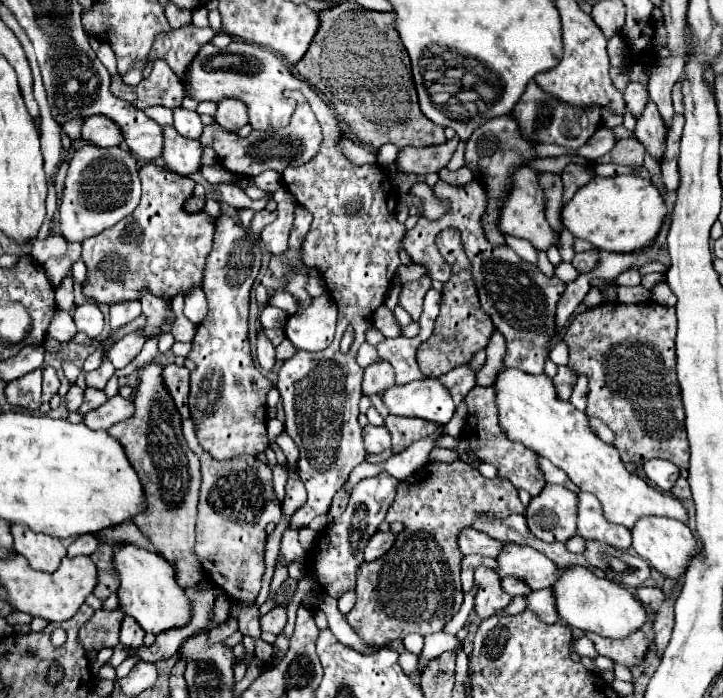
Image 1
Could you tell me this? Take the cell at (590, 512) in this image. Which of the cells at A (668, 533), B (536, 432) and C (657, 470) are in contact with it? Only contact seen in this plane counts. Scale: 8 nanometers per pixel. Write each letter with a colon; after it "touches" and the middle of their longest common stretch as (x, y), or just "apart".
A: touches (631, 540)
B: touches (603, 511)
C: apart

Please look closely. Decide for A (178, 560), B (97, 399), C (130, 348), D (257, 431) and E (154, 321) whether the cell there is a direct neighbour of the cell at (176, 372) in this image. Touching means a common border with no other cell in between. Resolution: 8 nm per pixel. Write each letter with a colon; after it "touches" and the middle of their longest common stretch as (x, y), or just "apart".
A: touches (169, 394)
B: apart
C: apart
D: touches (188, 395)
E: apart

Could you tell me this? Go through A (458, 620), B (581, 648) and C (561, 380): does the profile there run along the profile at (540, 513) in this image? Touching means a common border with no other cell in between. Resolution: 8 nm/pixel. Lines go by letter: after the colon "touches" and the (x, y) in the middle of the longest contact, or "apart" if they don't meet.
A: apart
B: apart
C: apart

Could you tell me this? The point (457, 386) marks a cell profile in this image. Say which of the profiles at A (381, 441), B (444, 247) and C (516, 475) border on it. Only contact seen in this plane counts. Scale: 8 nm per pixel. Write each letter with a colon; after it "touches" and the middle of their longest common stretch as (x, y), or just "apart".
A: apart
B: touches (452, 370)
C: touches (468, 392)

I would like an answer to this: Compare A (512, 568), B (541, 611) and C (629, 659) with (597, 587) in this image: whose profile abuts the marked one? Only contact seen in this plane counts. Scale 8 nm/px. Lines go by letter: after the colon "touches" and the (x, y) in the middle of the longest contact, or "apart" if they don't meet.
A: touches (554, 578)
B: touches (554, 604)
C: touches (610, 637)

